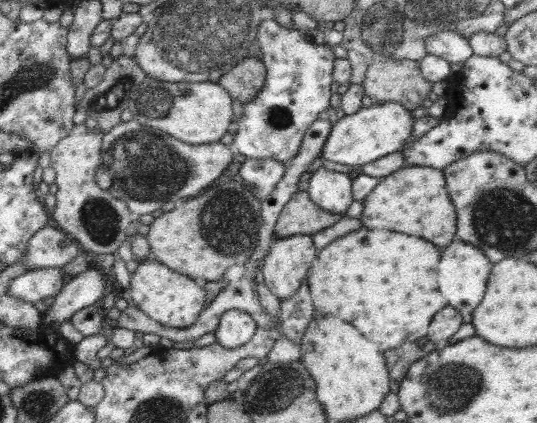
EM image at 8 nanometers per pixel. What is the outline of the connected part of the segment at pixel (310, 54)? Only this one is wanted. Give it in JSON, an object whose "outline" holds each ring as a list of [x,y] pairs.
{"outline":[[[265,19],[259,29],[259,44],[263,52],[263,60],[268,69],[267,83],[259,97],[244,104],[242,118],[238,120],[239,130],[235,135],[234,146],[247,158],[274,158],[287,164],[302,148],[302,140],[310,129],[311,123],[319,118],[323,110],[329,110],[329,98],[331,98],[331,72],[333,70],[333,52],[321,46],[313,44],[307,36],[303,36],[298,30],[281,26],[275,19]]]}

